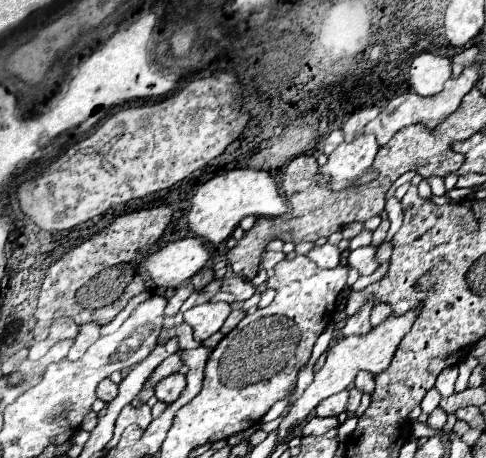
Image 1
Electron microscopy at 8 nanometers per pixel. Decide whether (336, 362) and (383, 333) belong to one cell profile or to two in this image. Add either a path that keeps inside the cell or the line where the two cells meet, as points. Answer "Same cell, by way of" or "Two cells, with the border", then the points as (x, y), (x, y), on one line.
Same cell, by way of (362, 355)

